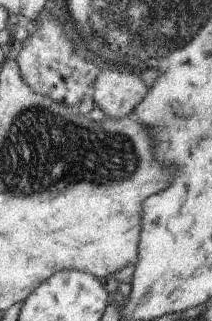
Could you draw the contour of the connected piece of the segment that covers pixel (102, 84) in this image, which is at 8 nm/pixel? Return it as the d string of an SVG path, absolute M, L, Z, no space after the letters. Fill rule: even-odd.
M115 67L100 70L98 75L93 85L93 101L111 119L125 119L145 95L141 79L131 71L121 71Z

